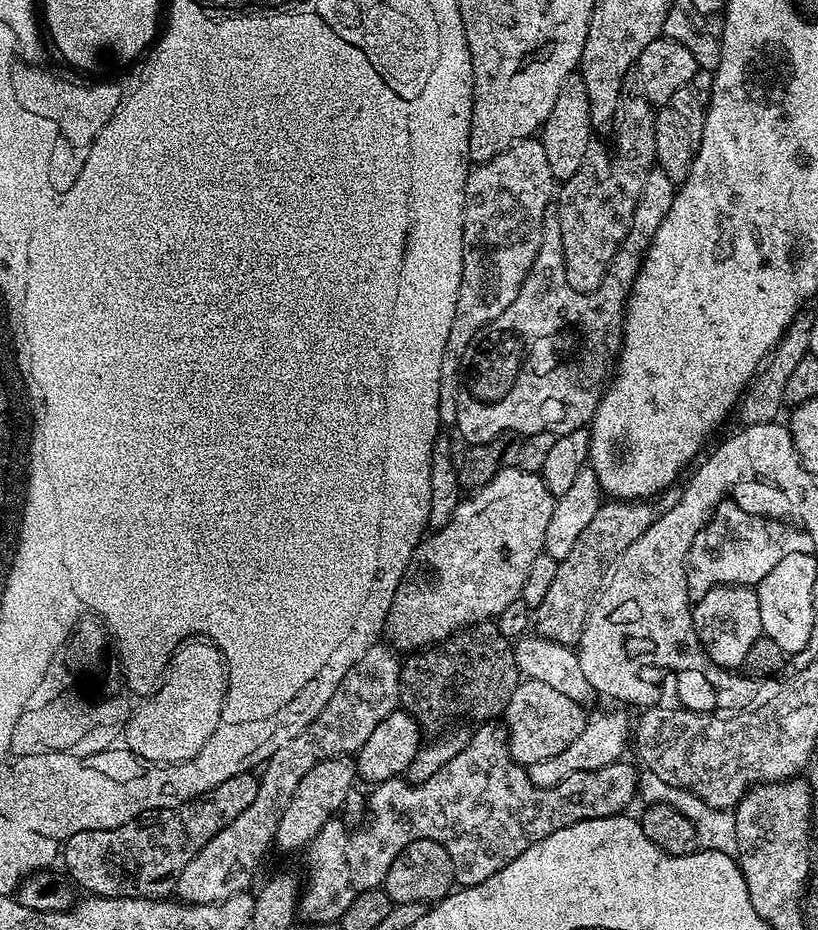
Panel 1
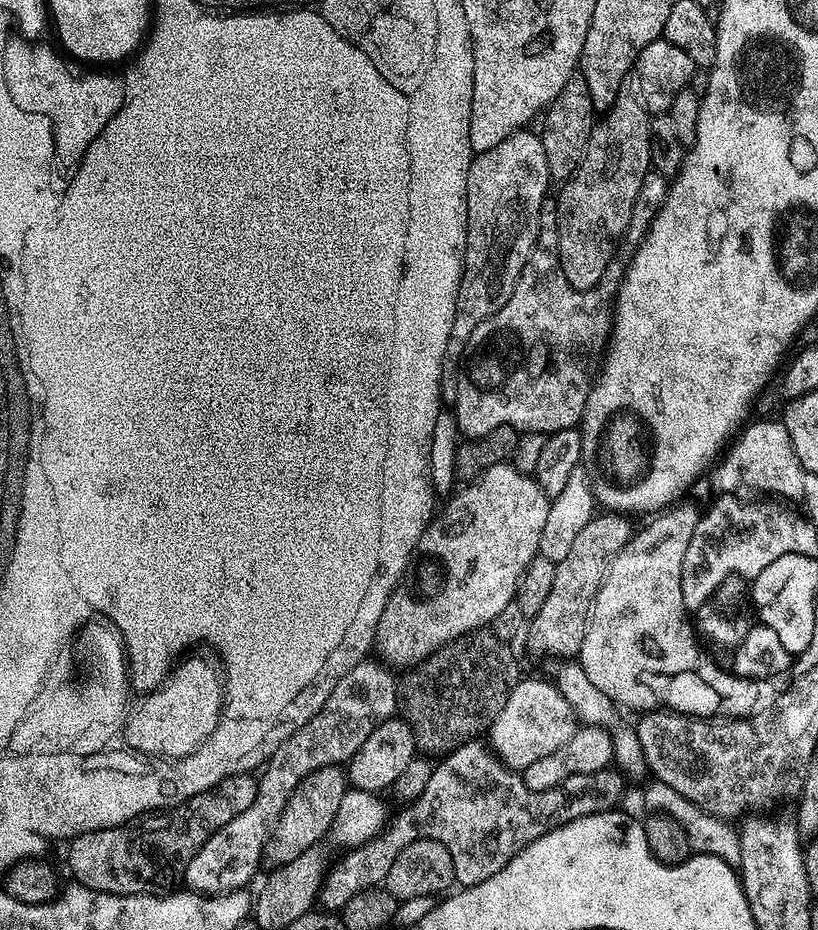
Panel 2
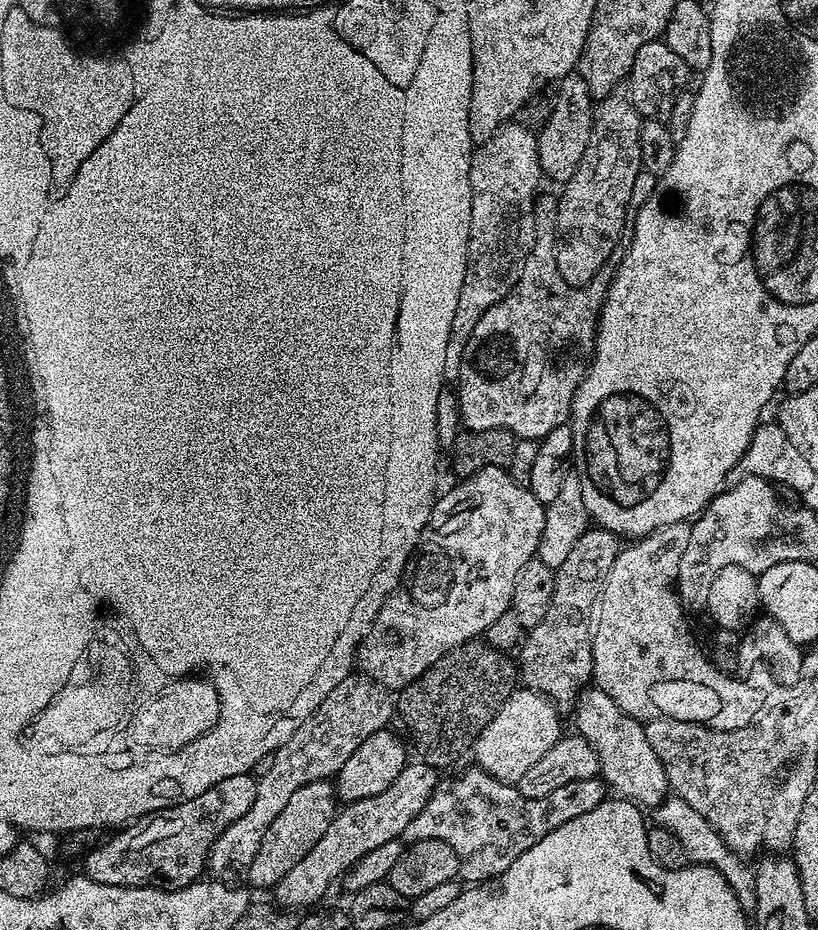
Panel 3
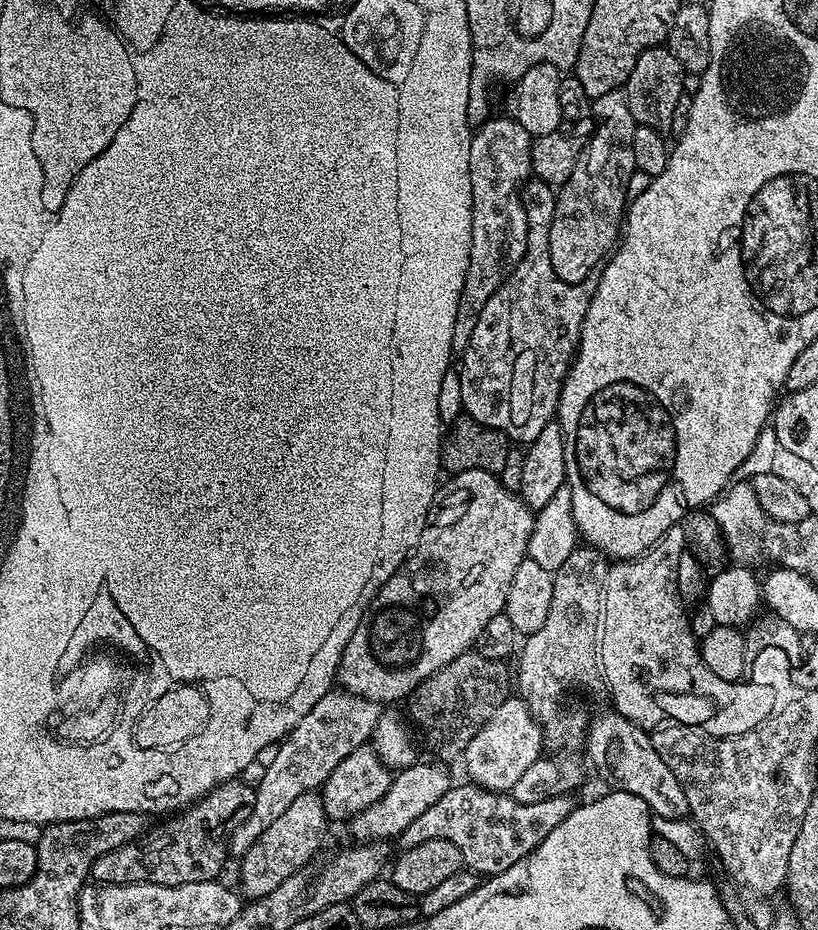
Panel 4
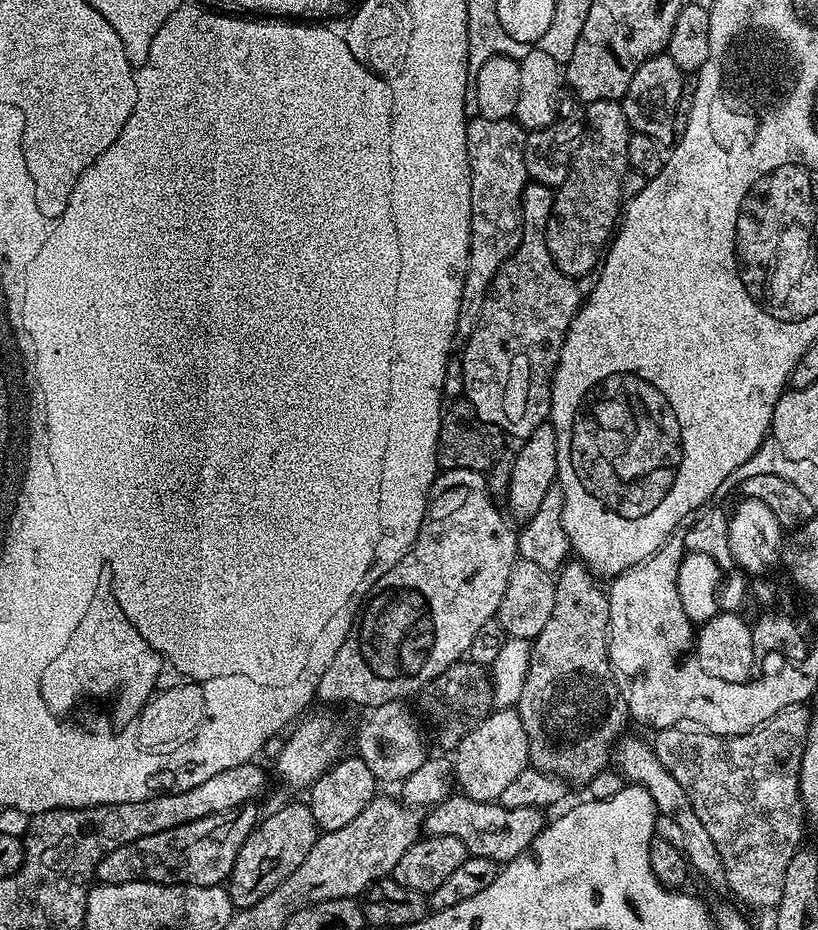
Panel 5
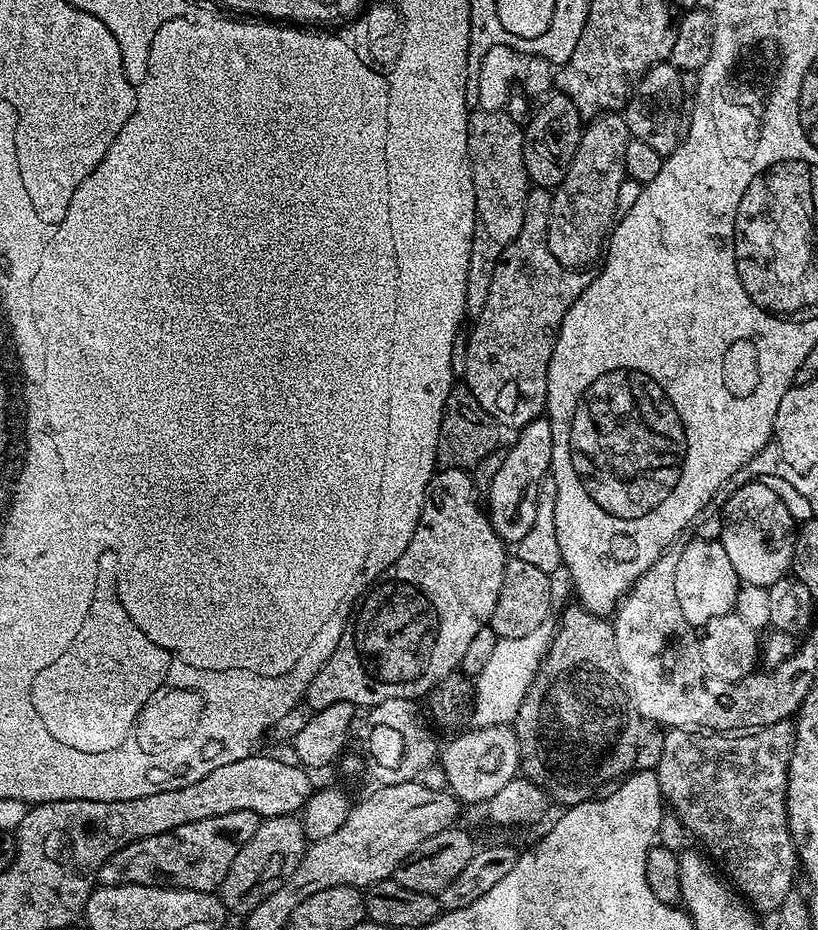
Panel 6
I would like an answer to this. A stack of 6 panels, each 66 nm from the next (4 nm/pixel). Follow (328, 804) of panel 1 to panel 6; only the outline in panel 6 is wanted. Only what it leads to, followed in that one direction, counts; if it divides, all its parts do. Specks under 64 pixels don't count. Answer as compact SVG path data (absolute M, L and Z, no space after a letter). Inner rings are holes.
M295 815L261 819L250 842L246 842L246 846L234 854L234 862L230 862L230 870L226 870L226 878L220 883L218 895L225 909L229 913L240 912L239 914L254 910L258 902L270 898L270 894L274 894L274 890L278 890L278 886L282 886L282 882L294 874L305 851L306 837Z

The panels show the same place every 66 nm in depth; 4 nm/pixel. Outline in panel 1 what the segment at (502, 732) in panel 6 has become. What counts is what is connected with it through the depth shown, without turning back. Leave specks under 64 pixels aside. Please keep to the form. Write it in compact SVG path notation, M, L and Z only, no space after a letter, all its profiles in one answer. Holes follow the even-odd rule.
M527 678L521 679L502 717L503 723L508 723L508 732L506 728L508 755L517 764L527 766L534 762L542 762L542 758L554 758L554 754L562 754L562 750L566 750L566 746L570 746L570 742L574 742L574 738L578 738L578 734L582 734L582 730L588 725L590 716L589 713L584 712L587 712L585 705L568 698L566 694L551 686L546 686L546 683Z

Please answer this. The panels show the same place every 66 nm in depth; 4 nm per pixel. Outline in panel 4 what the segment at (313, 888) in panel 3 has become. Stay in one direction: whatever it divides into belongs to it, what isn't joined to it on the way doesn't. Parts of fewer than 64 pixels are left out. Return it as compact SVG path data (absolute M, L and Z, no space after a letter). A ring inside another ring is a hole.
M428 758L425 764L415 762L399 769L392 777L390 790L386 790L386 794L382 794L378 802L374 802L374 806L362 810L362 814L347 821L346 828L353 836L353 841L388 842L391 836L392 839L399 838L406 830L406 826L410 826L410 822L418 818L418 814L426 814L426 810L430 810L430 806L434 806L434 802L438 802L442 794L446 794L454 787L452 772L448 768L451 767L447 763Z

